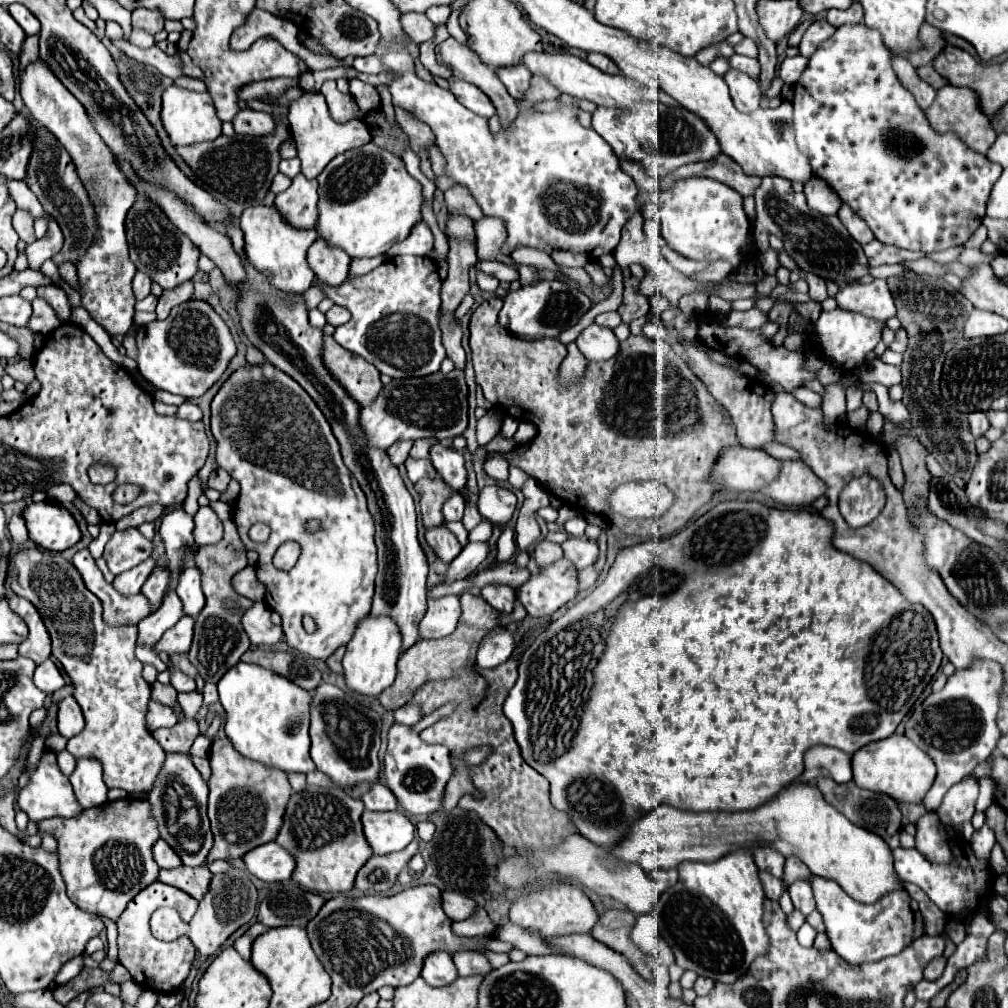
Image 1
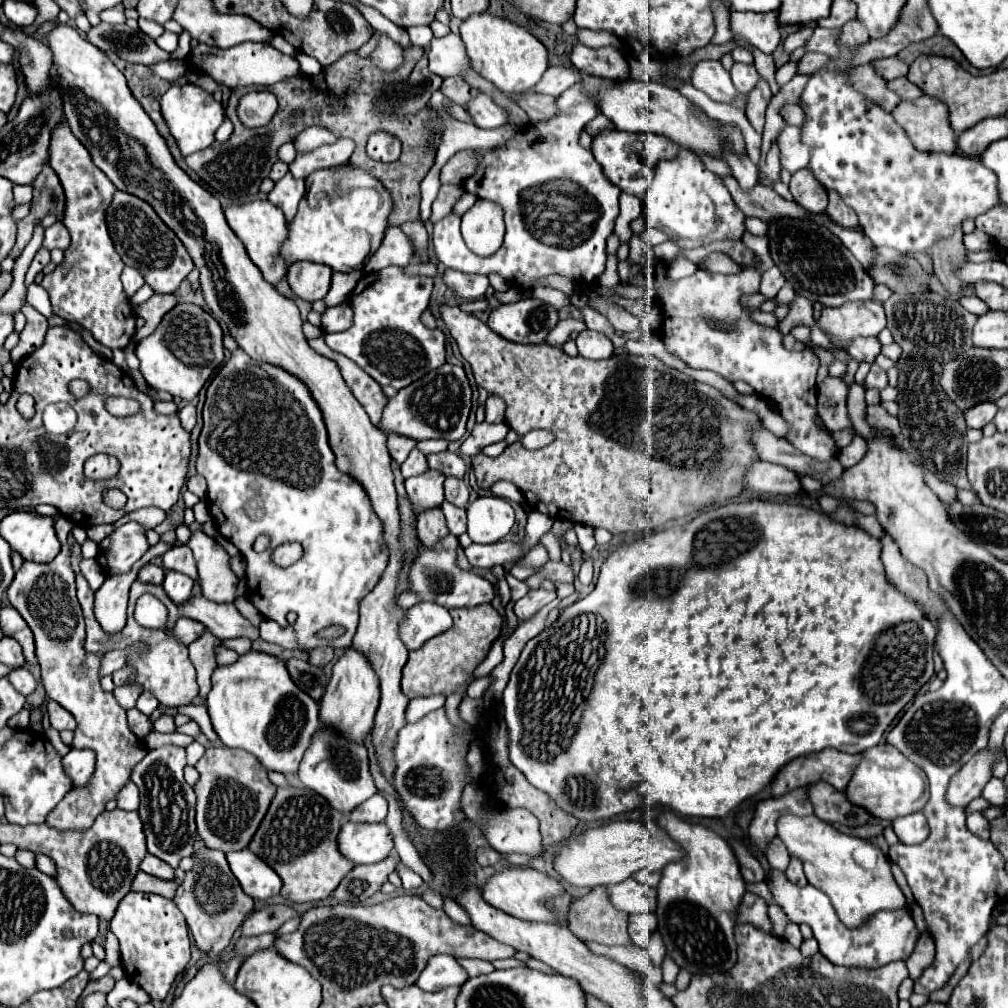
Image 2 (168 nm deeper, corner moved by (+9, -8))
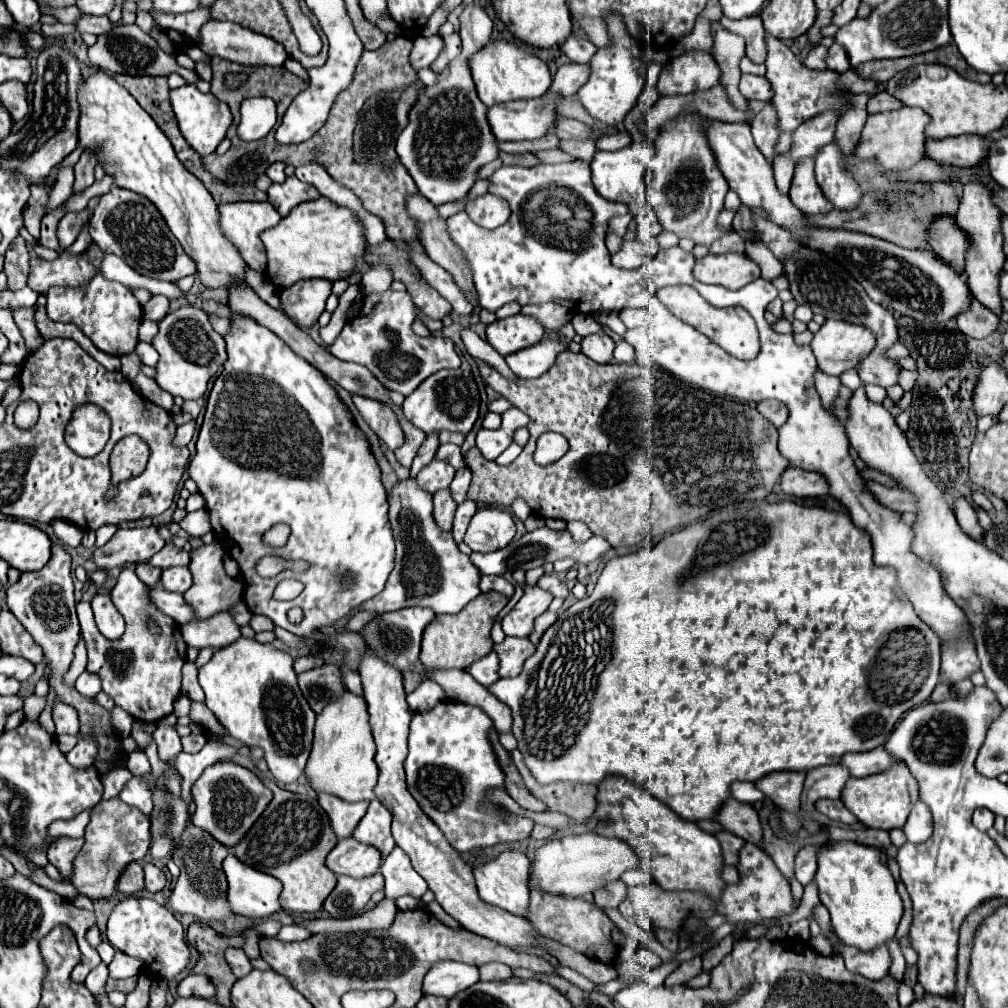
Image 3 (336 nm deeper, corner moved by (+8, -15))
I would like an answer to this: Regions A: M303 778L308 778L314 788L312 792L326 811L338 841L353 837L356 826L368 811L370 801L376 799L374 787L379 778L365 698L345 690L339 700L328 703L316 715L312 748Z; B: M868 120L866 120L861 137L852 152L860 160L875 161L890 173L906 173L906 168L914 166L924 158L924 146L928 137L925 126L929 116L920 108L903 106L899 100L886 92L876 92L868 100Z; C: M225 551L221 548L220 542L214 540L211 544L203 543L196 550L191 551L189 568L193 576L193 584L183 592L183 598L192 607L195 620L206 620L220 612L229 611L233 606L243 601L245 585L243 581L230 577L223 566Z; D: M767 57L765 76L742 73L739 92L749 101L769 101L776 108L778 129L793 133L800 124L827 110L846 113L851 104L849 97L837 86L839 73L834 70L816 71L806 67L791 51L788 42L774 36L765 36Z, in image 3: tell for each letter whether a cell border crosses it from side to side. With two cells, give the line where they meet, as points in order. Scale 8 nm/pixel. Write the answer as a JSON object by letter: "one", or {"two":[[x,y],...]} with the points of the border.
{"A":{"two":[[316,794],[325,792],[351,802],[361,799],[369,801]]},"B":{"two":[[903,106],[885,111],[868,115]]},"C":"one","D":{"two":[[765,76],[773,91],[770,102]]}}

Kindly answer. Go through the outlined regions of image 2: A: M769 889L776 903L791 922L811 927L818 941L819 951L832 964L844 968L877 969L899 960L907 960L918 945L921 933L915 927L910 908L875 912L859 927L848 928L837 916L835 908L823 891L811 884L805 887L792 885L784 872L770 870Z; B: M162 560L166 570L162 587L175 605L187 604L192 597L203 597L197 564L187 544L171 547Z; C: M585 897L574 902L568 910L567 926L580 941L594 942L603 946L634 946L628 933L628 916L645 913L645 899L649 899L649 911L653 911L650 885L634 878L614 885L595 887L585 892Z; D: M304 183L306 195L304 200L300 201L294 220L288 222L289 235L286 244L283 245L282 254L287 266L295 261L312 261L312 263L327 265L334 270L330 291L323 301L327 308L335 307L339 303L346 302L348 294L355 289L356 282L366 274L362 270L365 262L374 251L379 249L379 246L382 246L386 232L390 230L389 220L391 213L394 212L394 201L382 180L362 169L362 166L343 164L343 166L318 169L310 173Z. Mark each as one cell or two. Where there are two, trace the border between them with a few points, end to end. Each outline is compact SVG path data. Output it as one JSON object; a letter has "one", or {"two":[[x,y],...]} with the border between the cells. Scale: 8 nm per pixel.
{"A":"one","B":{"two":[[166,570],[172,569],[184,573],[193,582],[192,596]]},"C":{"two":[[605,886],[604,888],[607,891],[610,902],[618,910],[622,910],[628,915]]},"D":{"two":[[361,268],[355,268],[349,272],[334,272]]}}

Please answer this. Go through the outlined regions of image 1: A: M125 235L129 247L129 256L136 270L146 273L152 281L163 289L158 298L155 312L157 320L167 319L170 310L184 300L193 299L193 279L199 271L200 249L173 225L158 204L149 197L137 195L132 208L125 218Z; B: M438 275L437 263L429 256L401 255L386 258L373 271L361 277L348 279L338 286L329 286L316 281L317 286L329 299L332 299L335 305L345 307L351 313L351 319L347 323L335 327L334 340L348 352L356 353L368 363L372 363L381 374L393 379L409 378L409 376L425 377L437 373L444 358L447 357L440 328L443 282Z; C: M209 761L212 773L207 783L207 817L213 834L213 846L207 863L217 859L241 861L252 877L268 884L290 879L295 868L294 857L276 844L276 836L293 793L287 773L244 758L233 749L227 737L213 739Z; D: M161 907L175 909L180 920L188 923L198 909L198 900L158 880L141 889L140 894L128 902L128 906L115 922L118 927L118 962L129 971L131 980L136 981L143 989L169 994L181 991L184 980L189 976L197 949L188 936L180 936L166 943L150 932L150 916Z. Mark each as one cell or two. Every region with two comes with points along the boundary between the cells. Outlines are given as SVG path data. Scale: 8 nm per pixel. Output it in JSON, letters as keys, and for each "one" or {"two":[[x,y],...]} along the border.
{"A":{"two":[[191,280],[186,280],[172,288],[163,290]]},"B":"one","C":{"two":[[275,840],[255,846],[240,860]]},"D":"one"}

